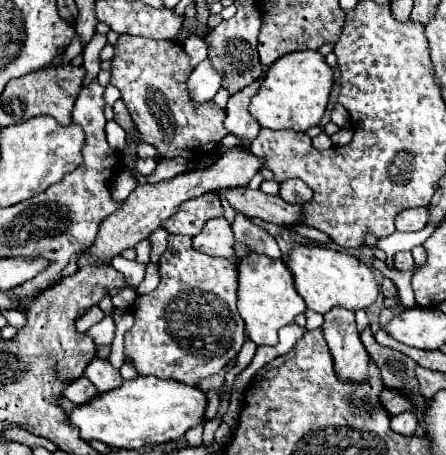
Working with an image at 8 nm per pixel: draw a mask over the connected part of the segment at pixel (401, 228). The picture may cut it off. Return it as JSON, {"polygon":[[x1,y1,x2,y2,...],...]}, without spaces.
{"polygon":[[428,208,404,210,396,218,396,230,398,232,416,232,416,230,422,230,428,224,428,218,430,218]]}

